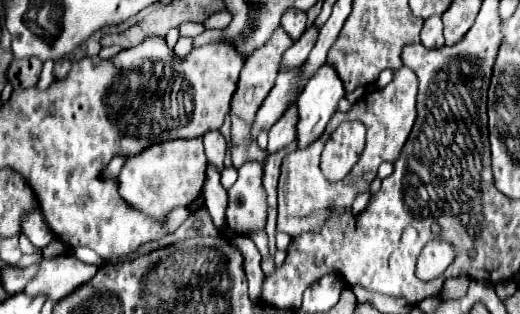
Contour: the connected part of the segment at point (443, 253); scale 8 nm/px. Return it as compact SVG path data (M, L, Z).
M432 240L424 246L418 258L416 276L424 281L432 280L442 276L446 268L454 262L456 248L446 240Z

